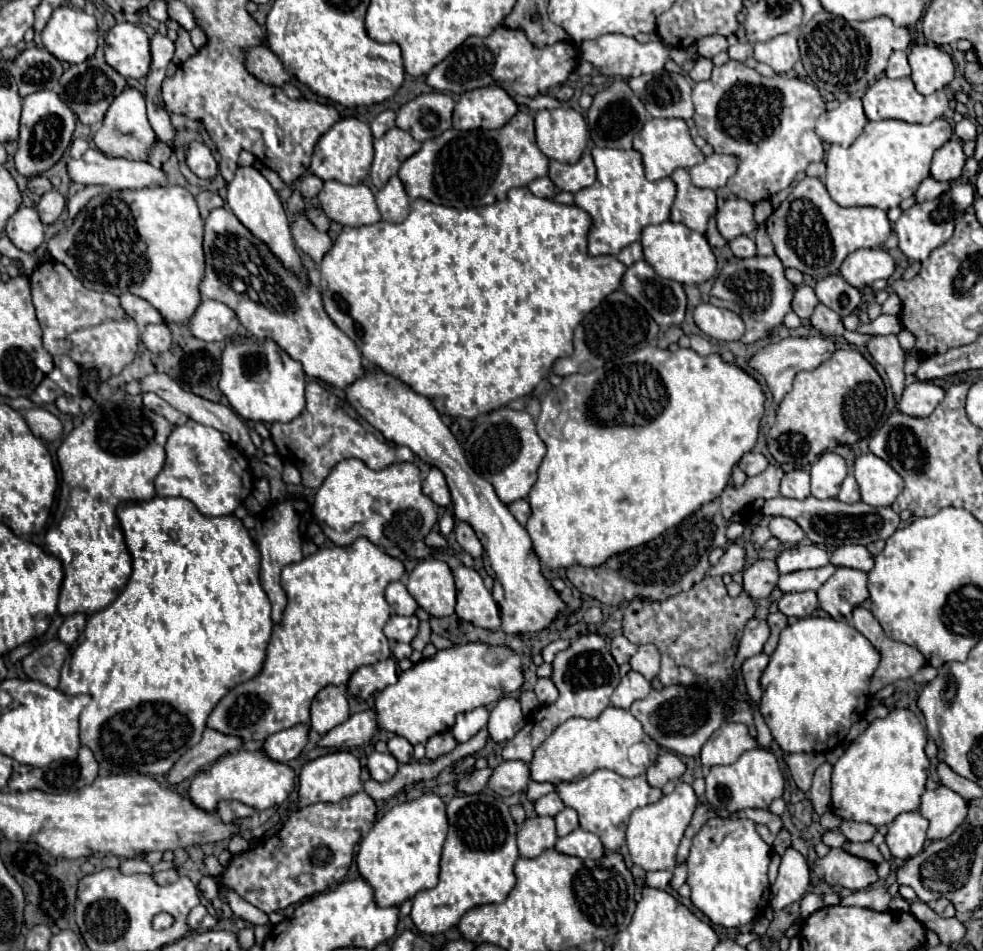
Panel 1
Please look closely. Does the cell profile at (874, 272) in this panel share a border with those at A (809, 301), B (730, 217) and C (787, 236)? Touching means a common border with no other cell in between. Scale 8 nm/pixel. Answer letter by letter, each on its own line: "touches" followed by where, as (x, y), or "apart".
A: apart
B: apart
C: touches (854, 251)

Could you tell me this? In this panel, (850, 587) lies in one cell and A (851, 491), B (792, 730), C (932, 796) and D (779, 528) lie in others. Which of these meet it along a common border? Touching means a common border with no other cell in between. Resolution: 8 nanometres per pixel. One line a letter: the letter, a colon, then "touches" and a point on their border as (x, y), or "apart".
A: apart
B: touches (839, 619)
C: apart
D: apart

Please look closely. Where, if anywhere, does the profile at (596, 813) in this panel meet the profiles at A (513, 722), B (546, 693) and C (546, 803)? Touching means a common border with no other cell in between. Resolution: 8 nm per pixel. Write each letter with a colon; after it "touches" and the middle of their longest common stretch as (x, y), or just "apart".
A: apart
B: apart
C: touches (560, 798)

